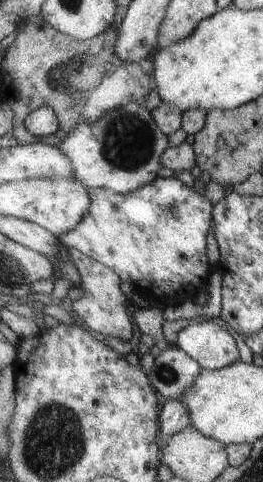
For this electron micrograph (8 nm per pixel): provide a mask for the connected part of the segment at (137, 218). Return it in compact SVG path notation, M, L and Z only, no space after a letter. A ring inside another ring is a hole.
M158 178L152 186L144 186L132 194L118 194L114 190L90 190L92 206L84 216L84 222L70 234L60 236L66 250L80 250L90 258L112 268L124 284L136 286L138 292L146 294L148 300L156 304L176 306L186 298L194 296L198 290L208 286L208 278L214 266L208 260L208 232L214 222L214 204L202 196L196 188L186 188L178 178Z

